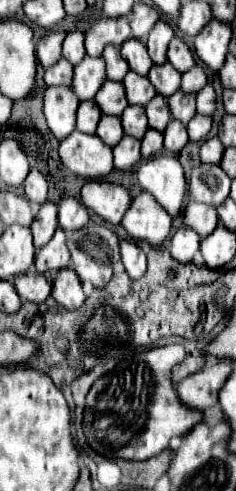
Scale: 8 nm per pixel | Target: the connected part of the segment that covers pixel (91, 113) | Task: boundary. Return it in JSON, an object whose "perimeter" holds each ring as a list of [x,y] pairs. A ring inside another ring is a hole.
{"perimeter":[[[89,99],[89,101],[81,101],[79,105],[79,115],[77,115],[77,129],[83,131],[83,133],[89,133],[93,135],[97,131],[97,125],[99,125],[99,117],[101,117],[101,109],[99,105]]]}

